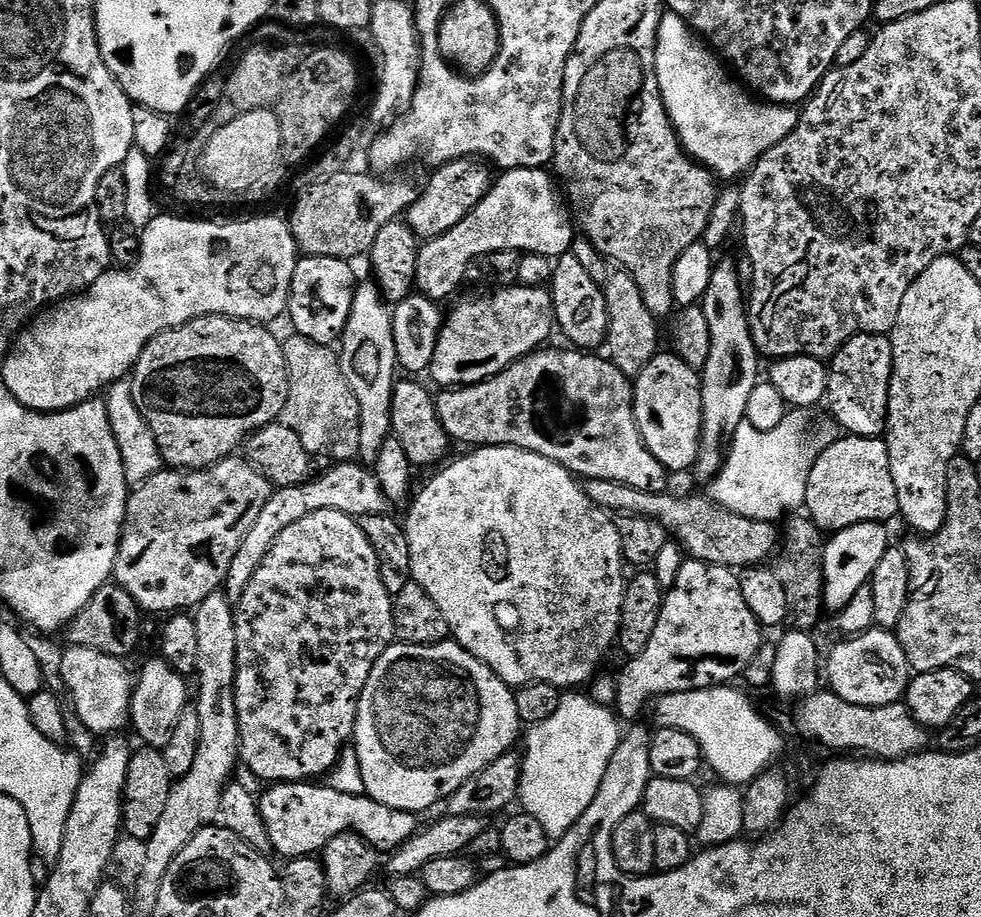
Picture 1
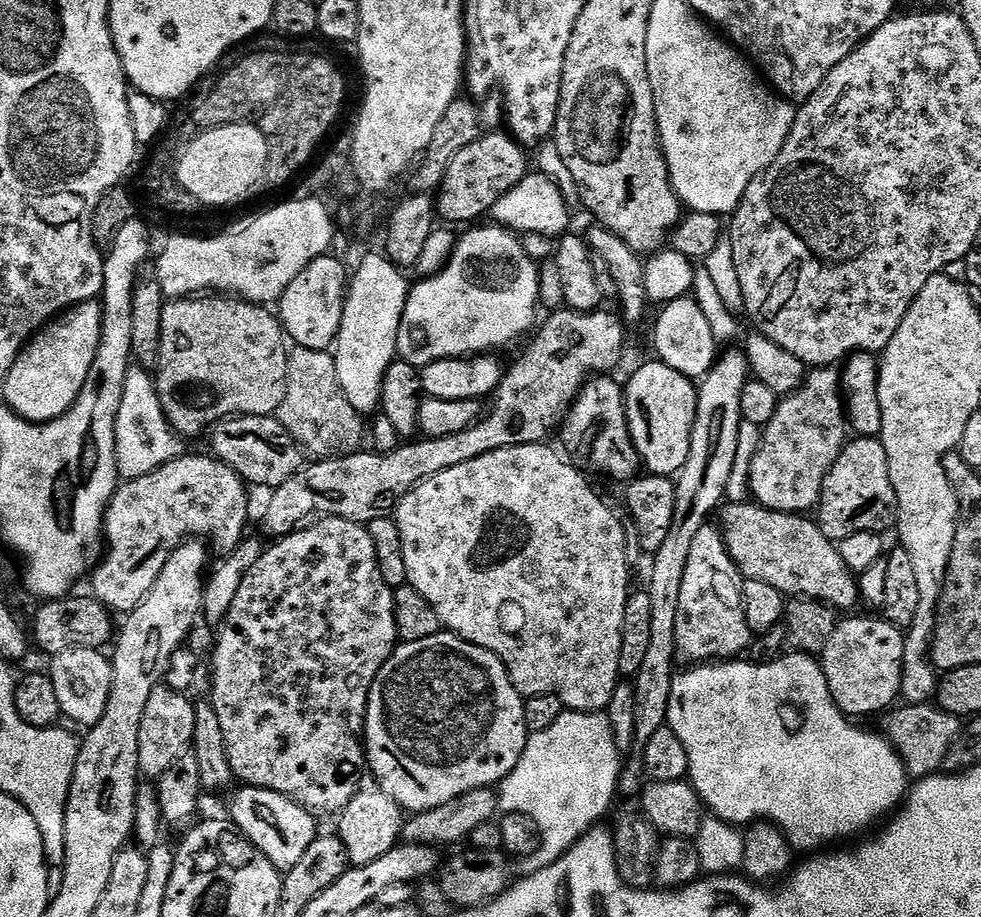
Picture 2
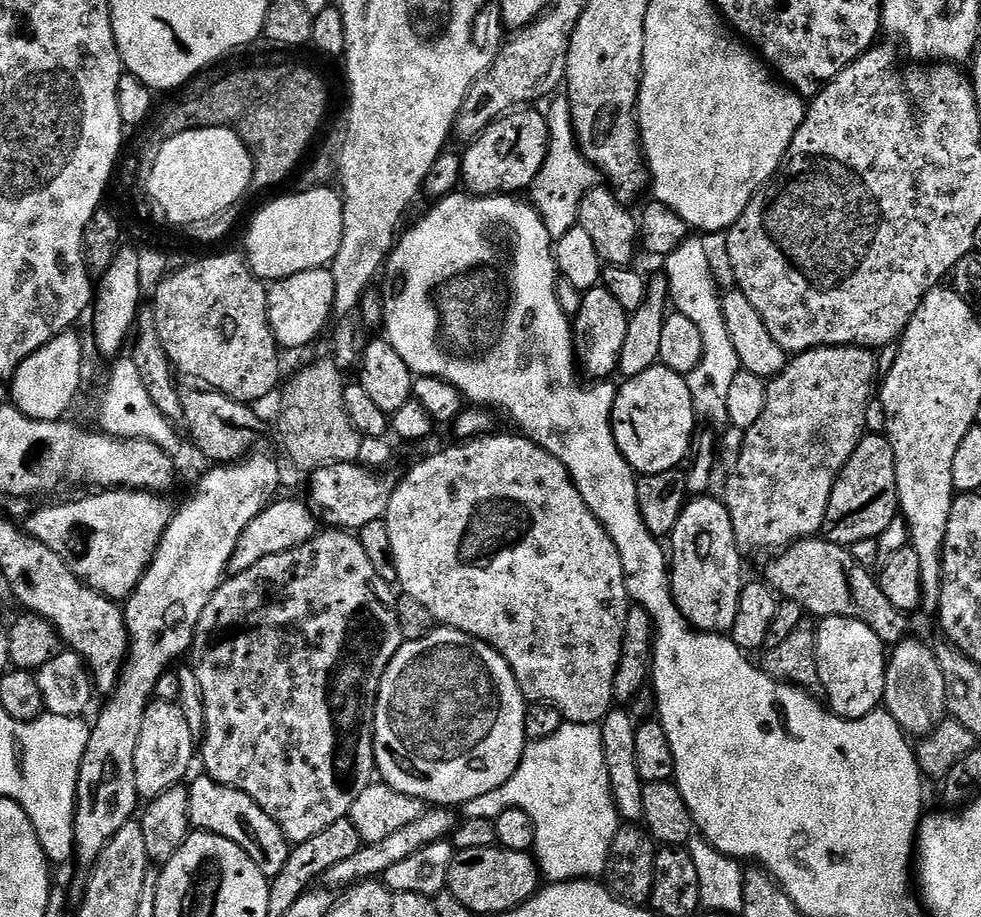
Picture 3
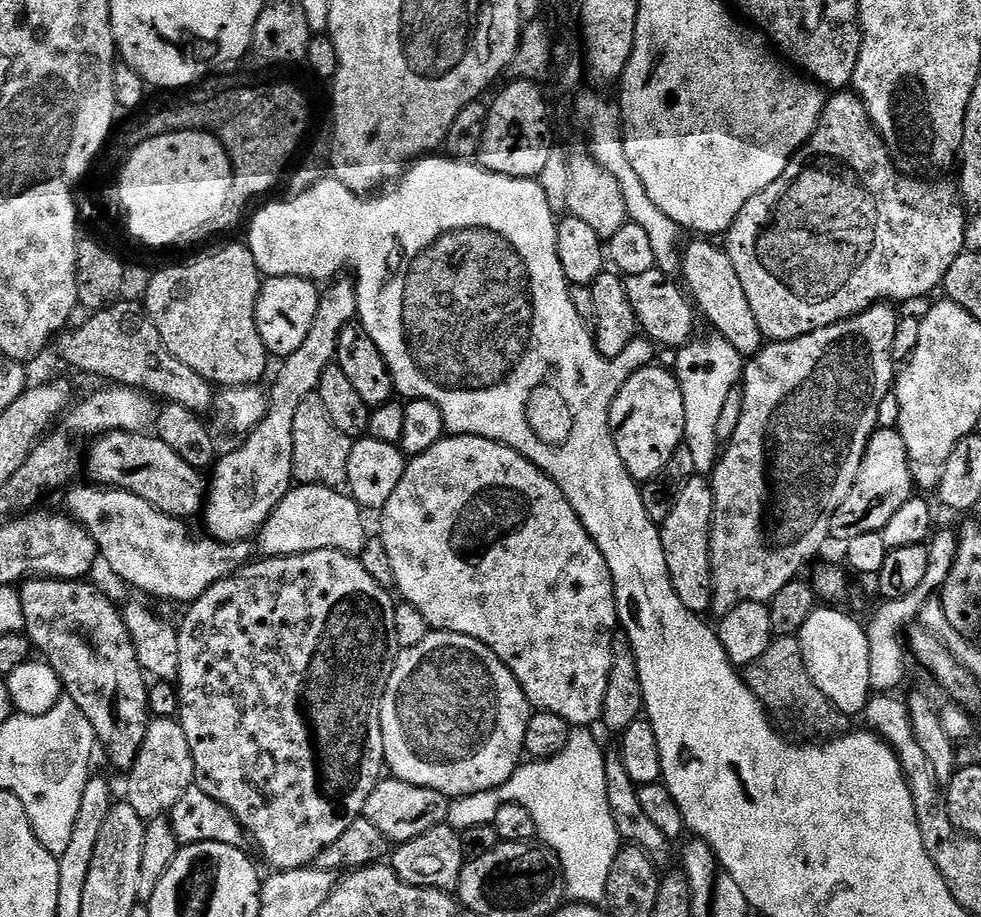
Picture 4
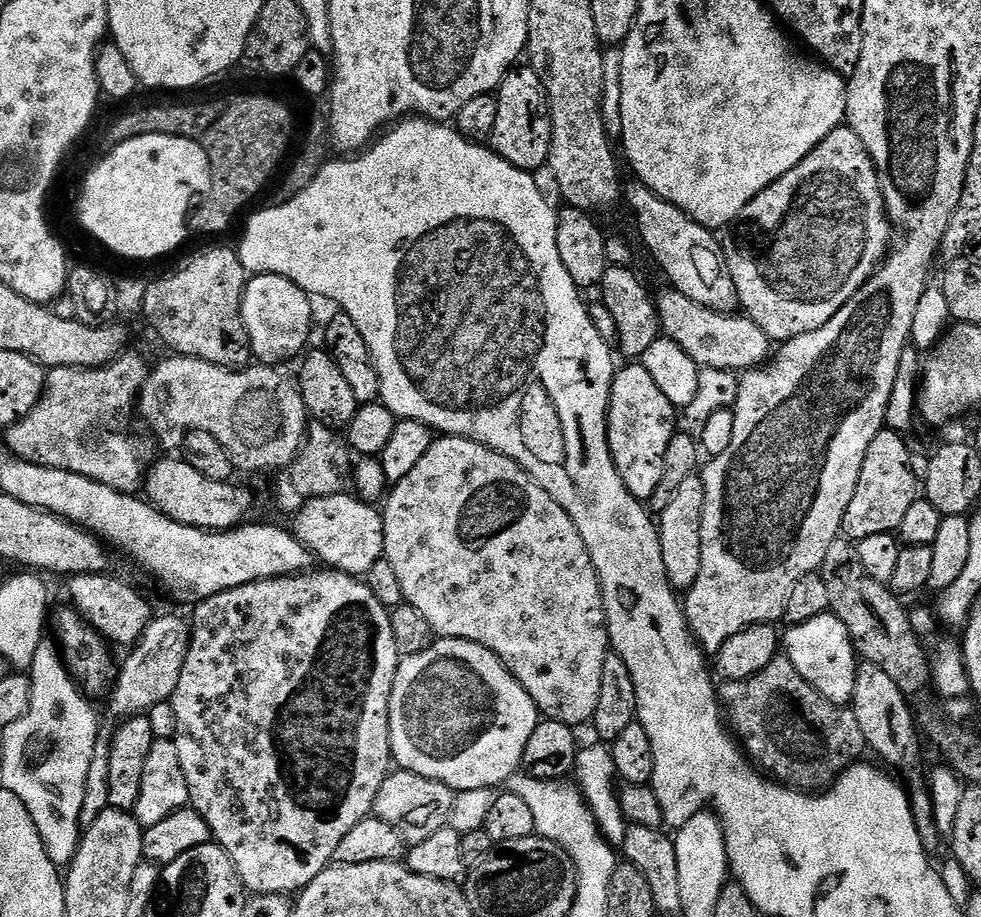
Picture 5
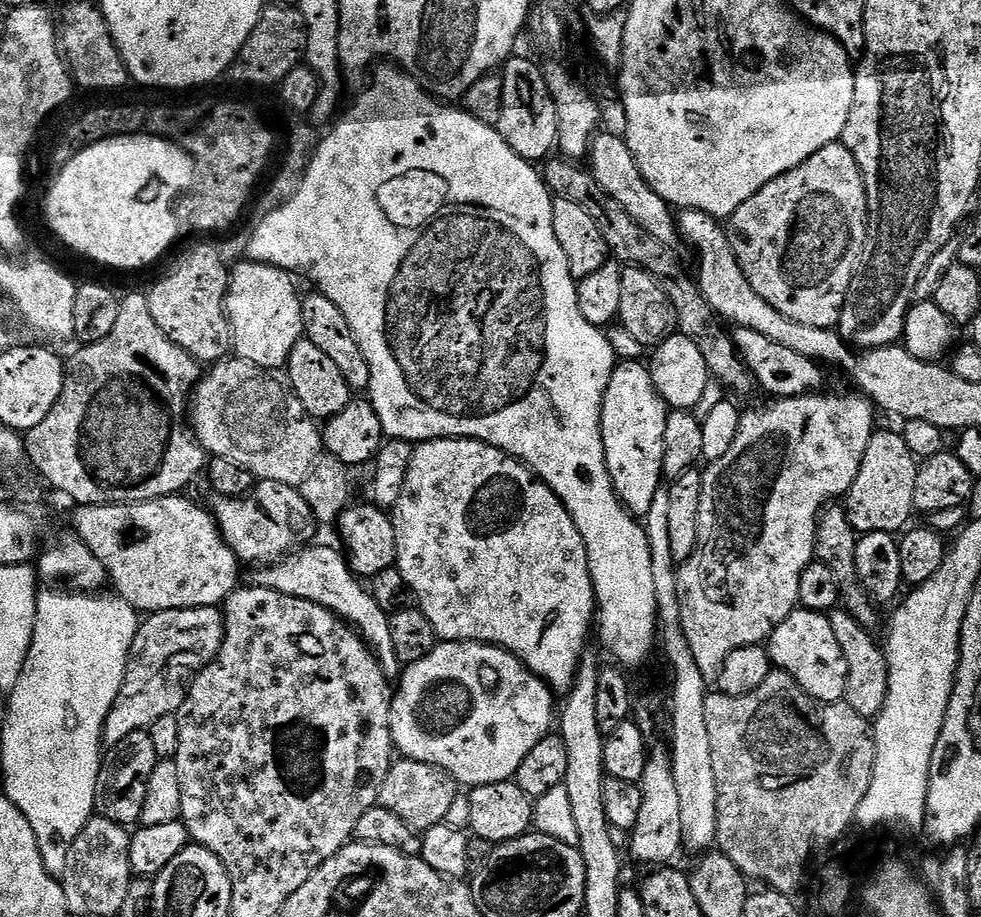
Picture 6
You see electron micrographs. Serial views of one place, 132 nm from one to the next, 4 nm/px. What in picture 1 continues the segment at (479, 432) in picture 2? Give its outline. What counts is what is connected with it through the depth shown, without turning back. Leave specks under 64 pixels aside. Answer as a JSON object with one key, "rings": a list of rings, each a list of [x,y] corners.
{"rings":[[[340,462],[332,467],[336,468],[330,469],[325,476],[316,474],[304,484],[276,488],[273,491],[270,502],[266,502],[262,514],[258,514],[254,526],[246,530],[246,538],[242,538],[242,546],[238,546],[238,551],[230,562],[230,570],[226,574],[222,589],[229,600],[240,601],[242,594],[246,594],[246,586],[250,586],[250,578],[258,574],[258,566],[262,566],[274,542],[278,542],[282,530],[286,530],[286,526],[294,526],[294,522],[302,522],[306,514],[314,514],[318,510],[338,510],[347,516],[359,518],[382,516],[389,511],[390,502],[371,467],[365,467],[360,462]]]}

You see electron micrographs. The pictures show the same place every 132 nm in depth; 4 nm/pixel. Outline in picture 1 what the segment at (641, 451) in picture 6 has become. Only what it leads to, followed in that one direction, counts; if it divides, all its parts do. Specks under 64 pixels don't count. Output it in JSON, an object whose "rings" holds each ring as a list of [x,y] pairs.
{"rings":[[[661,351],[635,377],[632,405],[642,438],[667,468],[669,473],[695,469],[700,453],[700,435],[702,434],[702,386],[701,373],[691,368],[682,357],[671,351]]]}

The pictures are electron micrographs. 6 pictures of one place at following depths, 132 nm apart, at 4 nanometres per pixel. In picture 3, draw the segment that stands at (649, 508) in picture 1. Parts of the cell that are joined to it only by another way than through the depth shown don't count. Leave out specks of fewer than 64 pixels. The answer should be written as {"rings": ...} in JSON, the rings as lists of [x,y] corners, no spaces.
{"rings":[[[809,538],[789,544],[772,558],[768,564],[767,583],[783,599],[800,604],[809,617],[841,616],[866,622],[886,646],[895,646],[909,635],[909,613],[890,606],[886,594],[882,594],[879,579],[860,565],[847,547],[823,538]]]}

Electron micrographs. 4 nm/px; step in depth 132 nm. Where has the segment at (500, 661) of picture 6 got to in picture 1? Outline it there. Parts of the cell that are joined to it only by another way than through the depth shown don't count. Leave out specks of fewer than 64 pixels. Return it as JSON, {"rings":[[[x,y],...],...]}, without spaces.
{"rings":[[[449,638],[440,644],[401,644],[393,642],[378,658],[374,670],[370,670],[370,678],[362,690],[362,698],[358,706],[356,715],[356,730],[354,733],[354,751],[360,769],[362,770],[362,782],[364,783],[365,793],[374,802],[382,806],[390,806],[394,810],[406,810],[423,814],[427,808],[432,808],[436,803],[447,801],[457,790],[464,785],[474,774],[486,770],[498,758],[502,758],[506,753],[513,751],[517,747],[516,735],[522,732],[522,725],[518,718],[518,706],[516,705],[515,691],[490,666],[486,666],[477,656],[470,654],[455,640]]]}

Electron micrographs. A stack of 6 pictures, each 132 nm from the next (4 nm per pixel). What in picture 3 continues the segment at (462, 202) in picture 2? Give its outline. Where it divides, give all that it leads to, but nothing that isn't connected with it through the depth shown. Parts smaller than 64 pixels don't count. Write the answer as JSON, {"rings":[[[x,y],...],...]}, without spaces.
{"rings":[[[513,110],[500,120],[495,120],[476,140],[463,149],[464,174],[462,184],[474,196],[499,196],[501,194],[520,194],[531,189],[538,170],[546,162],[548,153],[548,122],[543,111]]]}

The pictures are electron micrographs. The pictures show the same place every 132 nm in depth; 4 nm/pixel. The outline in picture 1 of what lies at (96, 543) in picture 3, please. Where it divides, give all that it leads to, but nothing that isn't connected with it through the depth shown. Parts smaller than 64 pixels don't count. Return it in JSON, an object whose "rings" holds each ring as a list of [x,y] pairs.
{"rings":[[[229,458],[220,460],[217,464],[211,464],[208,468],[197,468],[195,470],[161,470],[156,472],[151,478],[142,484],[135,485],[131,489],[126,506],[126,518],[124,519],[124,529],[120,535],[120,545],[116,555],[116,571],[114,573],[115,583],[121,584],[138,602],[141,613],[164,612],[163,614],[180,614],[185,610],[194,610],[210,594],[221,591],[224,586],[224,579],[230,570],[230,562],[234,559],[234,553],[238,551],[238,546],[242,546],[242,538],[246,538],[246,530],[254,526],[254,521],[258,519],[258,514],[262,514],[262,509],[266,507],[266,502],[270,502],[274,491],[274,485],[271,480],[267,480],[259,468],[255,468],[248,463],[247,459]]]}

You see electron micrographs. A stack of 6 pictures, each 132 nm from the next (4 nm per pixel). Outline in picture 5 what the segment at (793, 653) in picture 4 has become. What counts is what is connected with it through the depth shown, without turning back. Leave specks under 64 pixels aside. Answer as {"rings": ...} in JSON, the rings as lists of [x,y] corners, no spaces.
{"rings":[[[777,654],[770,666],[766,666],[766,670],[758,670],[758,674],[750,678],[721,683],[718,700],[723,715],[728,715],[727,723],[735,739],[748,759],[761,773],[789,788],[823,790],[832,785],[845,768],[857,763],[863,757],[860,755],[866,752],[866,741],[851,707],[835,704],[818,694],[818,690],[814,690],[814,686],[810,686],[810,682],[806,682],[798,670],[794,670],[794,662],[790,662],[787,655]]]}

